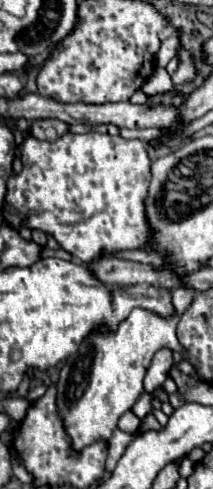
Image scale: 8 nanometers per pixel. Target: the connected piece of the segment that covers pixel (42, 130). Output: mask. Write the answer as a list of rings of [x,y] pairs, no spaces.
[[[34,120],[30,128],[32,128],[32,136],[34,138],[48,140],[48,142],[54,142],[62,134],[68,132],[68,124],[64,124],[60,120]]]

